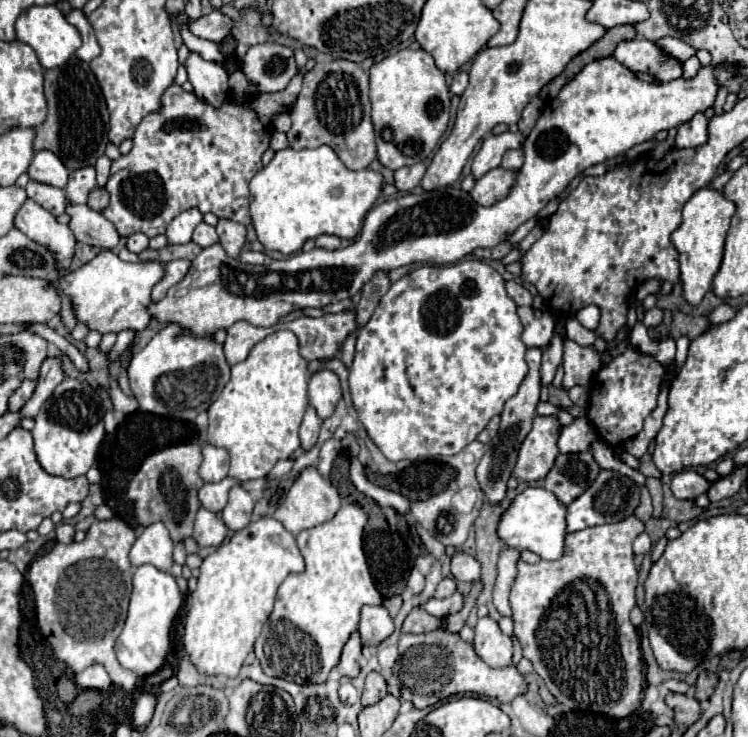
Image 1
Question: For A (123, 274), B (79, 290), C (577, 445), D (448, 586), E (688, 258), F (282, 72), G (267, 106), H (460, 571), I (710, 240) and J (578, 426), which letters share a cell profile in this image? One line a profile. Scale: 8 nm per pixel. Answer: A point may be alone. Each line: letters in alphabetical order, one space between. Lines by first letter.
A B
C J
D
E I
F
G
H

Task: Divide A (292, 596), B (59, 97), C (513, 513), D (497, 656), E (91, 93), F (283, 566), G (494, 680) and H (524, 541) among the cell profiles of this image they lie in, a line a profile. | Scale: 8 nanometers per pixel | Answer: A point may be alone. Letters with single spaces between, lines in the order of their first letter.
A
B E
C H
D
F
G

